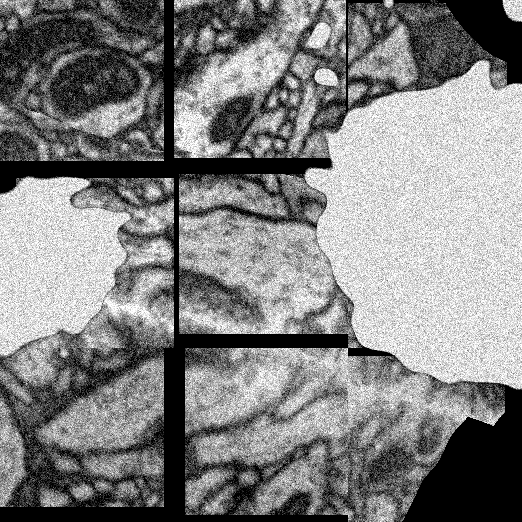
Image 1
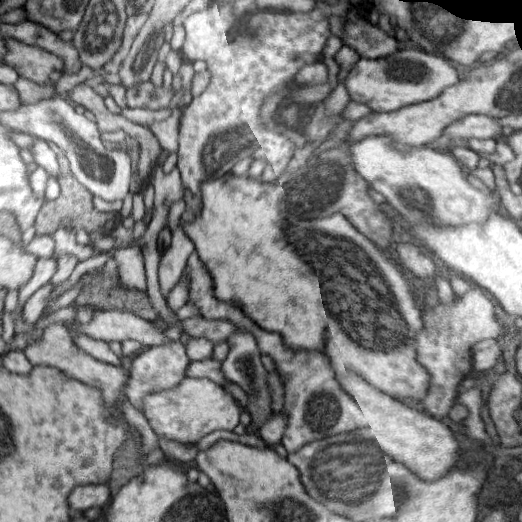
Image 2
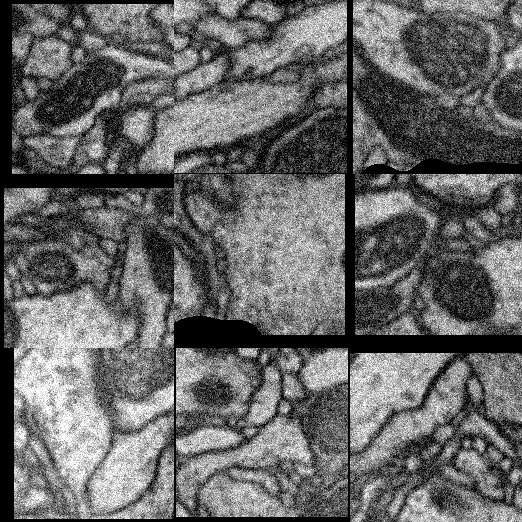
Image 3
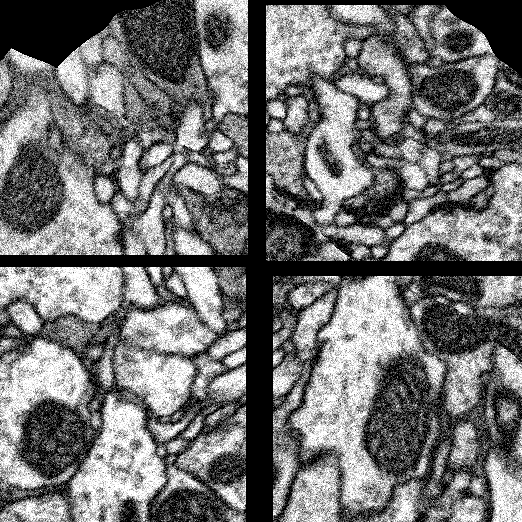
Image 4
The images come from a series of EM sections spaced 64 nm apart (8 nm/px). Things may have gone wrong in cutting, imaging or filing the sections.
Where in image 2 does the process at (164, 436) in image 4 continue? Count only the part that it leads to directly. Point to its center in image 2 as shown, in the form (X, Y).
(237, 393)

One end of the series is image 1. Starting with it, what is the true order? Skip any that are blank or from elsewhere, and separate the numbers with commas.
1, 3, 2, 4

